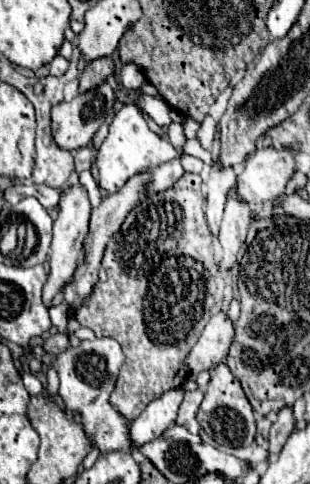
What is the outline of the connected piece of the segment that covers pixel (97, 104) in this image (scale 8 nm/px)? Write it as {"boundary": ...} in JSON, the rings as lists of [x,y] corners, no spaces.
{"boundary":[[[102,83],[100,87],[84,93],[84,95],[76,95],[72,101],[62,101],[52,109],[52,137],[56,141],[56,145],[60,149],[66,151],[78,151],[82,147],[86,147],[94,133],[98,131],[102,119],[106,117],[110,105],[116,101],[112,85],[110,83]]]}

